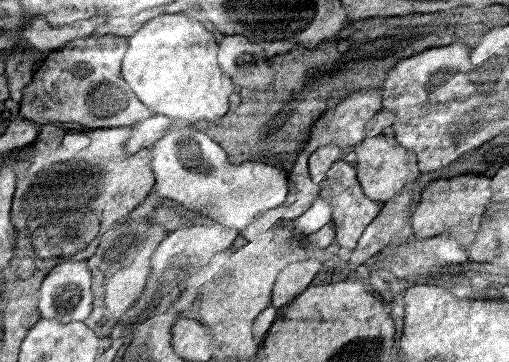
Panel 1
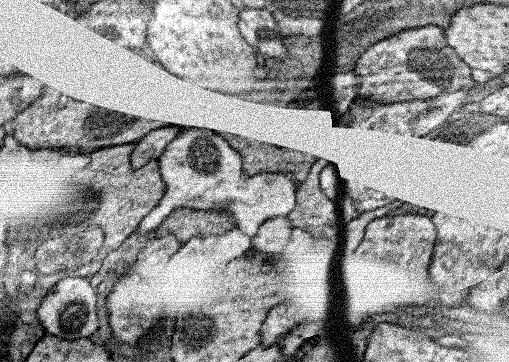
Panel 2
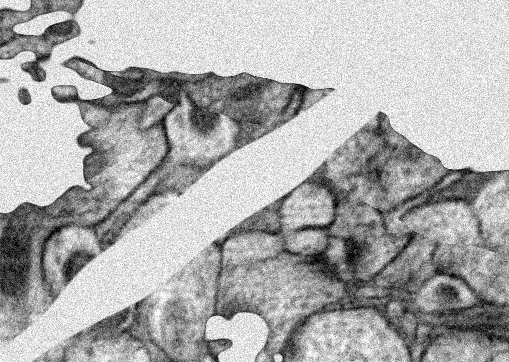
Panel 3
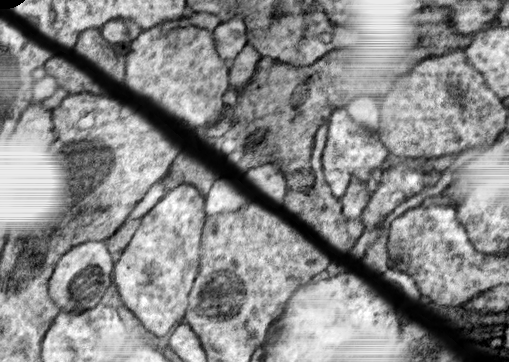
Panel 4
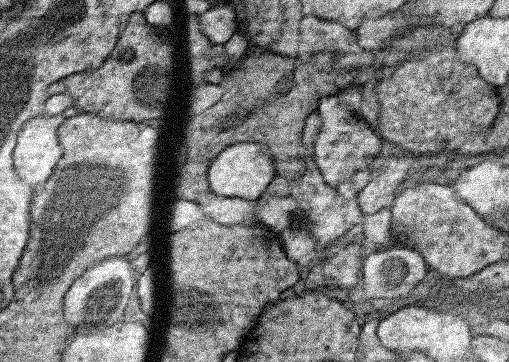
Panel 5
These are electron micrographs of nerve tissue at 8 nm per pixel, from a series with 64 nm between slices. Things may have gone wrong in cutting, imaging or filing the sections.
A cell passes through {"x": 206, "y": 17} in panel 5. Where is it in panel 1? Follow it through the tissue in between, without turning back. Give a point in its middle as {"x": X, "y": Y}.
{"x": 243, "y": 59}

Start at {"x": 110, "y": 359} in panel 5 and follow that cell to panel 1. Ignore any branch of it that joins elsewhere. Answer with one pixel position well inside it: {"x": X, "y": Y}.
{"x": 57, "y": 357}

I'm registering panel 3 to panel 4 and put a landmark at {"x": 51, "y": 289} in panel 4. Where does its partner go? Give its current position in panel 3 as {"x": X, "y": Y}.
{"x": 47, "y": 284}

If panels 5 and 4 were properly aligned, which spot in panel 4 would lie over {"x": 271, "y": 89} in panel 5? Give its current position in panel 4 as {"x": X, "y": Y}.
{"x": 285, "y": 102}

